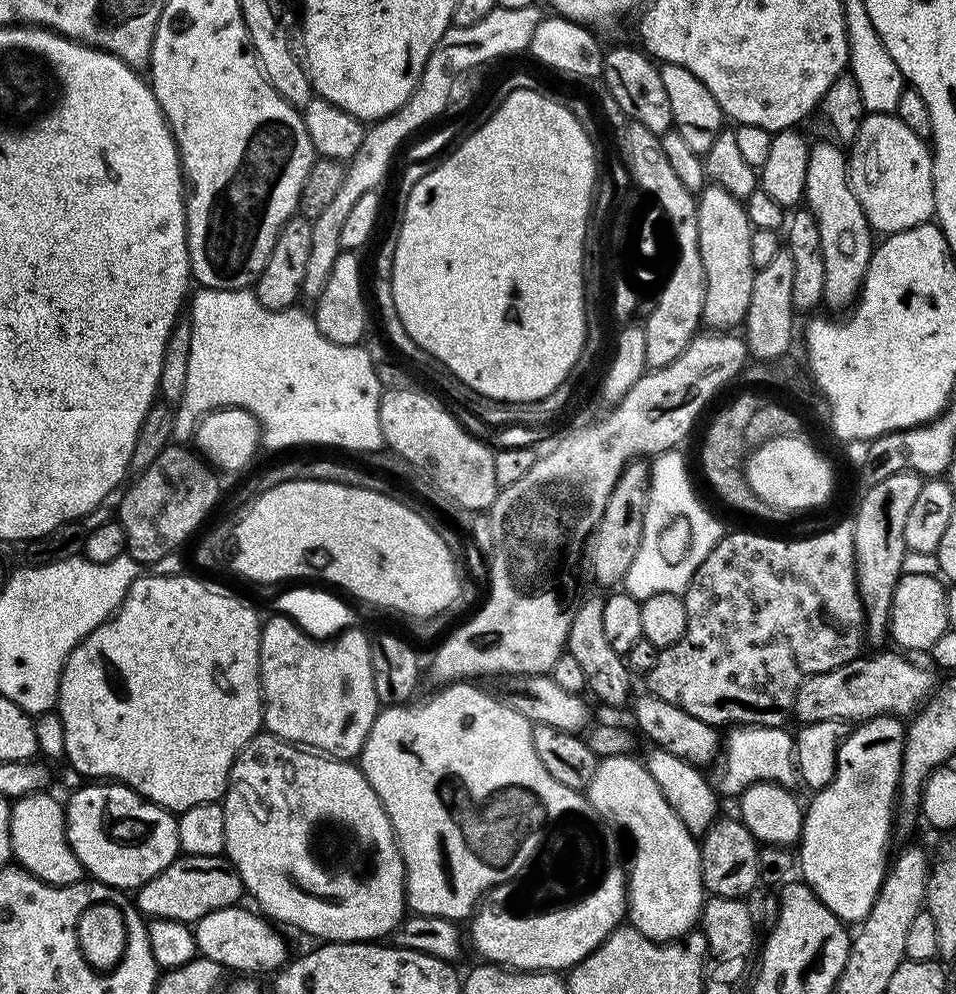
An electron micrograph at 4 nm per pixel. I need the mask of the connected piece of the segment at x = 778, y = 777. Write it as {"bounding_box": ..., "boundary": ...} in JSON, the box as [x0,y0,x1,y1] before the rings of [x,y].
{"bounding_box":[714,724,798,798],"boundary":[[[741,724],[729,727],[727,729],[728,736],[726,732],[722,740],[722,759],[719,761],[719,764],[721,763],[720,773],[717,774],[716,780],[714,778],[715,791],[721,797],[732,796],[732,798],[736,798],[752,784],[780,784],[783,788],[791,789],[792,783],[797,783],[798,773],[794,763],[796,759],[794,736],[791,731],[787,732],[788,730],[784,726],[771,728],[761,724]]]}

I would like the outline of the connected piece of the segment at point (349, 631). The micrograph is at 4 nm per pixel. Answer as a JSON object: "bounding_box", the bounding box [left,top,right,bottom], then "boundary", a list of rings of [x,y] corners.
{"bounding_box":[260,614,378,761],"boundary":[[[276,614],[273,620],[265,619],[260,629],[260,686],[264,697],[264,722],[263,727],[271,735],[279,736],[281,740],[287,740],[290,744],[303,746],[308,750],[315,750],[317,753],[330,756],[334,760],[351,761],[359,757],[364,749],[366,738],[370,734],[370,726],[376,721],[378,711],[378,701],[374,690],[374,670],[370,670],[370,636],[367,636],[362,629],[357,626],[349,626],[343,632],[331,638],[317,638],[301,628],[295,620],[284,614]]]}

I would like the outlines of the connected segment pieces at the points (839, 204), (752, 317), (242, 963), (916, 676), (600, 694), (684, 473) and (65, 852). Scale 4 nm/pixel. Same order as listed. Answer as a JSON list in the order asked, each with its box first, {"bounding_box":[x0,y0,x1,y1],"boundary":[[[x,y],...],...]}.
[{"bounding_box":[803,143,874,309],"boundary":[[[813,143],[809,147],[810,162],[806,166],[803,203],[814,214],[818,242],[822,242],[822,267],[826,269],[824,304],[827,307],[847,309],[859,297],[860,284],[872,257],[874,233],[848,181],[845,149],[839,143],[831,143]]]},{"bounding_box":[742,246,798,361],"boundary":[[[782,246],[768,265],[757,268],[750,306],[744,315],[742,335],[748,346],[748,355],[753,361],[777,360],[789,351],[788,347],[792,344],[792,319],[798,316],[793,290],[794,258],[790,258],[787,247]]]},{"bounding_box":[194,906,290,974],"boundary":[[[233,906],[214,910],[196,921],[194,931],[197,953],[218,962],[226,970],[232,971],[233,968],[236,974],[272,974],[283,968],[290,960],[287,942],[275,932],[277,929],[263,915],[252,912],[247,912],[244,906]]]},{"bounding_box":[791,651,937,725],"boundary":[[[891,651],[876,652],[873,656],[861,654],[834,670],[806,678],[806,682],[796,687],[796,700],[791,707],[794,716],[796,712],[800,719],[799,723],[806,725],[831,720],[863,722],[875,716],[911,717],[936,691],[937,673],[931,667],[919,668],[912,661],[915,659],[899,651]]]},{"bounding_box":[566,596,634,709],"boundary":[[[588,596],[584,601],[575,605],[570,622],[568,647],[566,651],[574,654],[576,661],[582,665],[588,683],[587,691],[593,692],[601,701],[601,705],[623,709],[633,699],[632,681],[634,676],[629,672],[625,657],[616,652],[610,642],[606,642],[606,633],[602,631],[602,610],[604,609],[604,596]]]},{"bounding_box":[623,450,726,601],"boundary":[[[680,450],[661,452],[650,464],[642,542],[638,554],[634,554],[634,562],[630,562],[630,570],[624,575],[623,591],[638,601],[658,593],[683,595],[690,578],[725,532],[726,528],[700,505]]]},{"bounding_box":[10,791,85,886],"boundary":[[[51,791],[35,792],[21,796],[12,804],[10,814],[10,846],[12,860],[24,868],[34,878],[47,884],[70,886],[85,879],[82,862],[74,854],[68,841],[68,831],[64,821],[65,805],[52,797]]]}]

